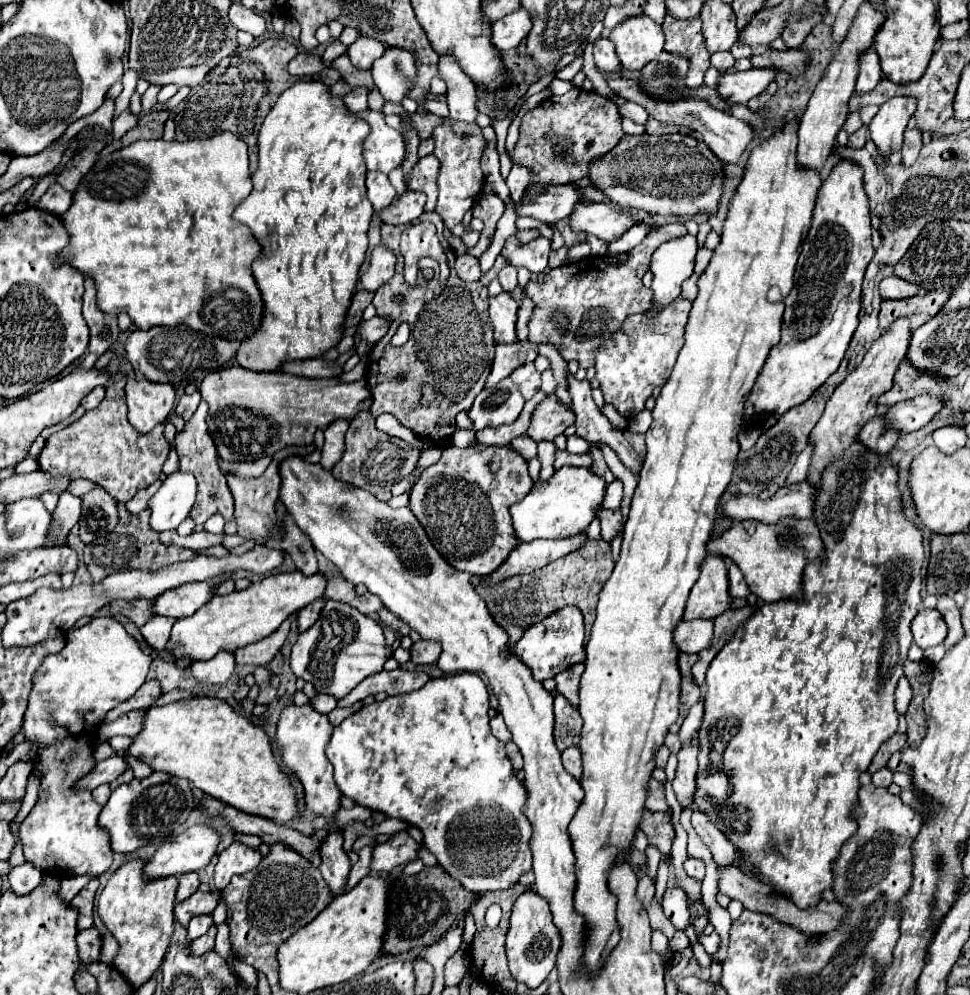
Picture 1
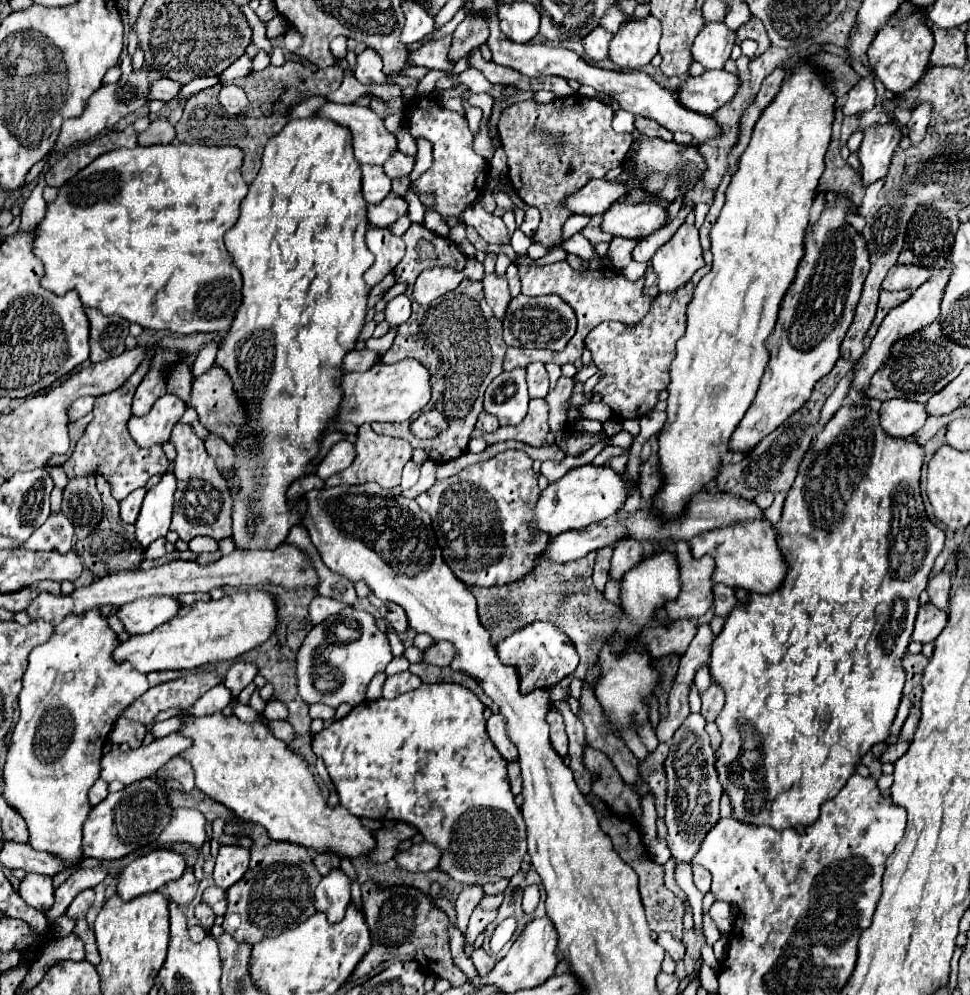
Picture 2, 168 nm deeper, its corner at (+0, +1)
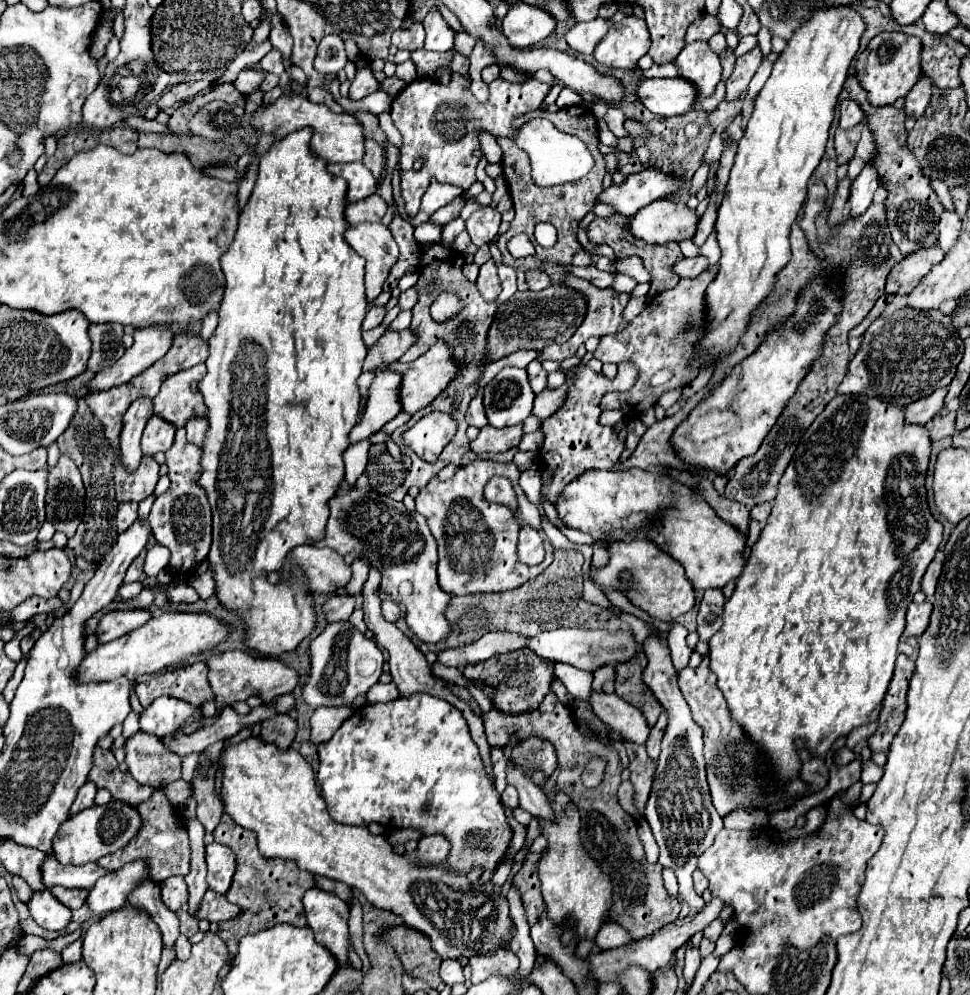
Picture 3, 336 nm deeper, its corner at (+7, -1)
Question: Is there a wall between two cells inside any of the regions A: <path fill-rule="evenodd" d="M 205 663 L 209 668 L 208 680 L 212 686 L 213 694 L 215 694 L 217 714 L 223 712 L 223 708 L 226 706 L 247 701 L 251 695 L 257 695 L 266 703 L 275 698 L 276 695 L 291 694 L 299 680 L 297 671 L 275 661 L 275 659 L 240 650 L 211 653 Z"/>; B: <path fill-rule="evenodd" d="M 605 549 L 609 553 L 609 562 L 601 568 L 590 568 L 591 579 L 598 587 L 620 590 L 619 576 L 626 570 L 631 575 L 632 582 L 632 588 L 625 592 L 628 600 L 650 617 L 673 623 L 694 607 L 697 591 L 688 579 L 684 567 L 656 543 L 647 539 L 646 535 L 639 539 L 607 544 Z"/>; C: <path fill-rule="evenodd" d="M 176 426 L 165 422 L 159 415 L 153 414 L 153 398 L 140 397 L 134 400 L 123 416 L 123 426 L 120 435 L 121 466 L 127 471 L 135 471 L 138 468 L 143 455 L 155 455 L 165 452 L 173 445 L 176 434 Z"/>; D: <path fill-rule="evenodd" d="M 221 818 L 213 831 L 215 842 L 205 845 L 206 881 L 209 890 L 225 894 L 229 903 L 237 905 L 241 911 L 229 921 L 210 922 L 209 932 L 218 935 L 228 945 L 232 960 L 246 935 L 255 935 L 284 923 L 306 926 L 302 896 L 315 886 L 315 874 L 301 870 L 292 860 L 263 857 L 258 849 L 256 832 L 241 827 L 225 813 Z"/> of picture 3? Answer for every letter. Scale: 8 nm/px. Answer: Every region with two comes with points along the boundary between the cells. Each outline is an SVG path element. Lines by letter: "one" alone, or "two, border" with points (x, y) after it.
A: one
B: one
C: two, border (152, 413), (145, 422), (140, 438), (140, 450), (143, 454)
D: two, border (215, 842), (225, 844), (233, 852), (235, 859), (235, 870), (225, 894)

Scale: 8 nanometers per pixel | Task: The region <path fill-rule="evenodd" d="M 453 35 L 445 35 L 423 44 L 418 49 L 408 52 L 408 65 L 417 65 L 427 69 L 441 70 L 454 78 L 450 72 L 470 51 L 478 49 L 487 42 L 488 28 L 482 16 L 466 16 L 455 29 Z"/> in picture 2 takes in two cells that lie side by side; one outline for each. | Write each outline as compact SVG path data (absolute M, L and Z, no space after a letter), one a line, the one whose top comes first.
M466 16L452 35L451 48L448 49L448 60L457 64L470 51L478 49L487 42L488 28L482 16Z
M451 35L430 40L418 49L408 52L408 65L425 66L427 69L441 70L453 79L455 75L450 72L454 68L454 64L451 64L451 61L448 60L448 49L451 48L451 42Z

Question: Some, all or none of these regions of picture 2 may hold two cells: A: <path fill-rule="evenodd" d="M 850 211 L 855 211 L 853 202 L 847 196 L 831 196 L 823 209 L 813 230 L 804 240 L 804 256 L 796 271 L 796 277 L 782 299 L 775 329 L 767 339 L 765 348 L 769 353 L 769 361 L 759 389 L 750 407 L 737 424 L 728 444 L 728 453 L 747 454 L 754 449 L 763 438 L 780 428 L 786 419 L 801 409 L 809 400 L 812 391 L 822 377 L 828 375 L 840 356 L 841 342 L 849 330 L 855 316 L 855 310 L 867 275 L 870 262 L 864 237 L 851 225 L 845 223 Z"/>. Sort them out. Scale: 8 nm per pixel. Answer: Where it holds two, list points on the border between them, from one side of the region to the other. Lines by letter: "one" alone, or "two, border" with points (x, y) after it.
A: one

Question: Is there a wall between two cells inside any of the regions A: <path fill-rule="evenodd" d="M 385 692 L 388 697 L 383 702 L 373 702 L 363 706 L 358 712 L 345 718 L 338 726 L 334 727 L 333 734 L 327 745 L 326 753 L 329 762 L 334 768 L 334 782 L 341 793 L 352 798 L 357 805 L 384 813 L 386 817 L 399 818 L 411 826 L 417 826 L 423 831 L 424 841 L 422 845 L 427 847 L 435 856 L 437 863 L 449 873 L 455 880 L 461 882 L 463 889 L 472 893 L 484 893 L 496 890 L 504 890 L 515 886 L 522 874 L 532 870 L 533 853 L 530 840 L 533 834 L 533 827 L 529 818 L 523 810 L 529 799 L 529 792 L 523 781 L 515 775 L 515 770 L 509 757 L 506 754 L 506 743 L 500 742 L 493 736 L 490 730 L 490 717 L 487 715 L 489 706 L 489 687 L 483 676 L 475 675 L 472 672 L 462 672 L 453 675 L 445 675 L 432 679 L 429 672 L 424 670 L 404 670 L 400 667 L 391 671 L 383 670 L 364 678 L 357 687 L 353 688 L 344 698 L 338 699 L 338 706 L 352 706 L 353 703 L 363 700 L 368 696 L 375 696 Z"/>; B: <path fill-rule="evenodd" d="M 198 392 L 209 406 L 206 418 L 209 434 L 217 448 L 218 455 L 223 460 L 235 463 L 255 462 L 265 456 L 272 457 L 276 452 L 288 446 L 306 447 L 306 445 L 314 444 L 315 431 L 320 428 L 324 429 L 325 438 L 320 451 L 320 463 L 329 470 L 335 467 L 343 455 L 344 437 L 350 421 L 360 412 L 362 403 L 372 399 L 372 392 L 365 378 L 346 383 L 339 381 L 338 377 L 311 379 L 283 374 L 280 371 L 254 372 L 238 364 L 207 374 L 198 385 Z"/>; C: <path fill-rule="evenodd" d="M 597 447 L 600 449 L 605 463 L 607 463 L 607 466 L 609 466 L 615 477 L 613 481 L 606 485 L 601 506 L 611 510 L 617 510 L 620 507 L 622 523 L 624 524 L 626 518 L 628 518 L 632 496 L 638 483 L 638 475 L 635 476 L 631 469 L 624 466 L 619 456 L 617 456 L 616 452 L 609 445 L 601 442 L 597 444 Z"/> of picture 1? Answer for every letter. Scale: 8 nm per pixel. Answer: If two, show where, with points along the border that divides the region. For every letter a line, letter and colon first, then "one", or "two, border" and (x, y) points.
A: two, border (430, 677), (421, 687), (413, 691), (388, 696)
B: two, border (349, 421), (346, 418), (335, 419), (323, 428)
C: two, border (615, 478), (622, 483), (623, 487), (620, 506)

